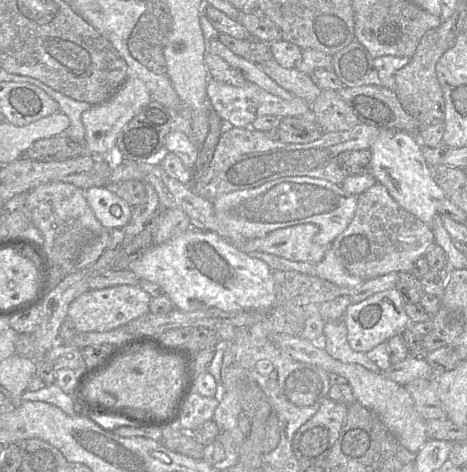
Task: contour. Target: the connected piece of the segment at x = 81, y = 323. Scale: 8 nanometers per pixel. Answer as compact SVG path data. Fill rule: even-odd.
M121 285L100 290L89 290L74 300L68 318L79 333L108 332L123 326L149 312L152 297L139 285Z

